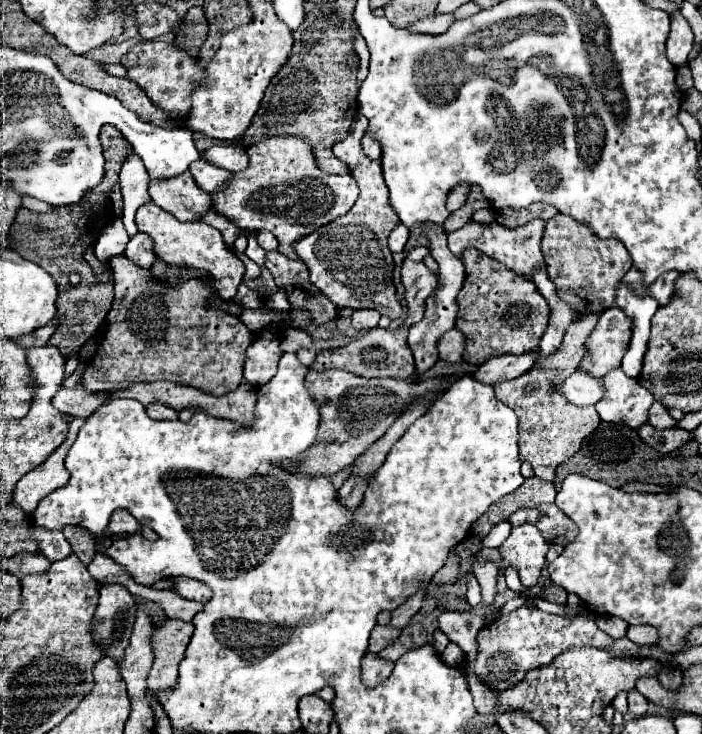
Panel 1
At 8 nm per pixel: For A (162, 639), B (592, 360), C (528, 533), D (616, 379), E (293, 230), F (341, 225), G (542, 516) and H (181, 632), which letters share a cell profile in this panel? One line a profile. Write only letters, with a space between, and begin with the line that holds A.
A H
B
C
D
E
F
G

